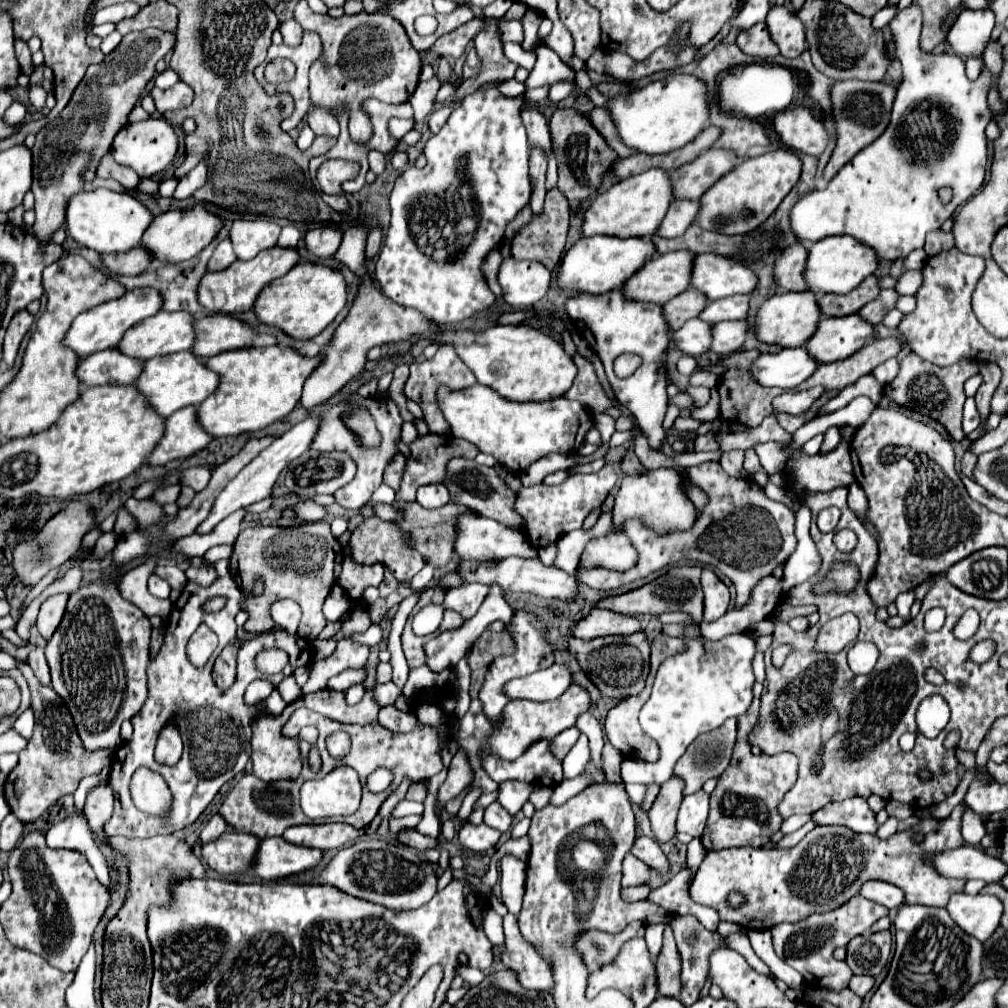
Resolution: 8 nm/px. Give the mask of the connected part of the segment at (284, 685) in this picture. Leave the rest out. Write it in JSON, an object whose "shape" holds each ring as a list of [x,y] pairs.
{"shape":[[[286,677],[286,679],[278,685],[278,691],[280,691],[280,695],[282,695],[282,699],[284,699],[286,703],[292,703],[294,699],[298,699],[298,697],[302,695],[300,687],[294,683],[294,677]]]}

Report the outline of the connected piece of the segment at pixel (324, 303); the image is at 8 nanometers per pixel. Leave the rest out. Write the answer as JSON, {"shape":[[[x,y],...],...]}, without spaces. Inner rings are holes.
{"shape":[[[304,261],[292,267],[284,277],[274,279],[262,289],[258,295],[258,305],[254,311],[262,323],[280,327],[286,335],[294,339],[312,339],[320,331],[324,331],[334,317],[346,305],[346,281],[344,275],[324,263],[318,261]]]}

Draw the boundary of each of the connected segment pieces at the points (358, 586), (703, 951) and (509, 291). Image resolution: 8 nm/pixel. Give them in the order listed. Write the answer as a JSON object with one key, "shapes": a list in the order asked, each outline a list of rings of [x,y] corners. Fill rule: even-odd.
{"shapes":[[[[348,557],[344,559],[342,563],[342,575],[338,577],[338,585],[348,593],[350,599],[358,601],[362,591],[368,587],[368,585],[374,585],[378,587],[384,579],[384,571],[386,567],[382,563],[376,563],[376,565],[358,565],[354,561],[350,561]]],[[[678,915],[670,921],[670,927],[674,931],[678,951],[682,955],[682,995],[680,995],[680,999],[682,999],[682,1003],[686,1003],[686,1007],[690,1007],[690,1003],[694,1003],[700,997],[700,991],[706,983],[708,971],[710,971],[710,963],[708,963],[710,955],[716,949],[726,947],[726,941],[720,933],[708,931],[694,915]]],[[[504,259],[498,281],[504,289],[504,301],[514,309],[538,303],[550,289],[552,271],[536,261]]]]}

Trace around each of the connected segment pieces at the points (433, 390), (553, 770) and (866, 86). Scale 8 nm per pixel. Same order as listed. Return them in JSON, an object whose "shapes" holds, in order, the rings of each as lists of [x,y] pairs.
{"shapes":[[[[440,345],[438,353],[432,359],[426,359],[424,363],[412,363],[410,365],[410,379],[406,385],[406,397],[414,399],[416,403],[420,403],[422,411],[424,411],[424,419],[426,425],[430,429],[430,433],[436,435],[450,435],[450,425],[442,415],[442,409],[438,407],[438,387],[448,387],[452,391],[462,391],[468,389],[476,383],[474,373],[466,367],[466,363],[456,355],[456,349],[452,345]]],[[[538,739],[534,741],[518,759],[506,761],[498,755],[494,755],[488,747],[480,751],[480,761],[484,771],[496,781],[506,781],[506,779],[516,779],[516,781],[526,781],[532,785],[546,785],[554,787],[562,783],[564,773],[562,773],[562,761],[554,757],[550,751],[550,741],[548,739]]],[[[838,81],[832,87],[832,103],[834,117],[838,121],[838,143],[836,149],[824,169],[824,177],[830,181],[862,147],[870,145],[882,131],[890,119],[890,107],[894,101],[894,87],[888,83],[872,83],[872,81]]]]}

